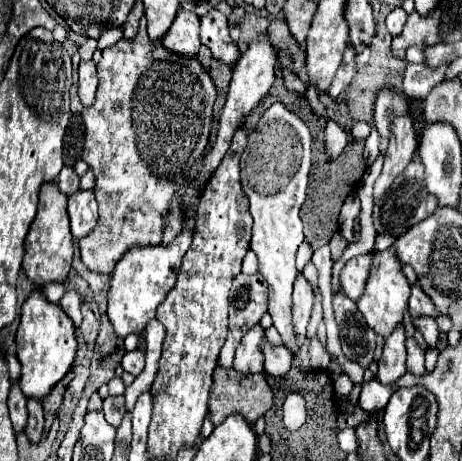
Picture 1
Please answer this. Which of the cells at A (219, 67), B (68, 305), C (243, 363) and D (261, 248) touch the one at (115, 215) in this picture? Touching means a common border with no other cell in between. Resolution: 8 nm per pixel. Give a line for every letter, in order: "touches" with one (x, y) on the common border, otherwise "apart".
A: touches (213, 85)
B: apart
C: apart
D: apart

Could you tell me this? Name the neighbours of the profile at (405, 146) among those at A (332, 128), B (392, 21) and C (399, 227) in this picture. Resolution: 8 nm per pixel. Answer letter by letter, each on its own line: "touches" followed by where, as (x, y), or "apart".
A: apart
B: apart
C: touches (395, 178)

